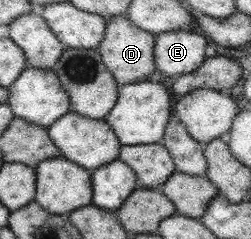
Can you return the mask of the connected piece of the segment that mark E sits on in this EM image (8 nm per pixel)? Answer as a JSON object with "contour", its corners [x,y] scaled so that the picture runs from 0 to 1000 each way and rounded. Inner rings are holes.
{"contour":[[[753,121],[649,130],[622,146],[610,251],[625,301],[665,331],[785,293],[825,234],[825,167],[825,151]]]}

